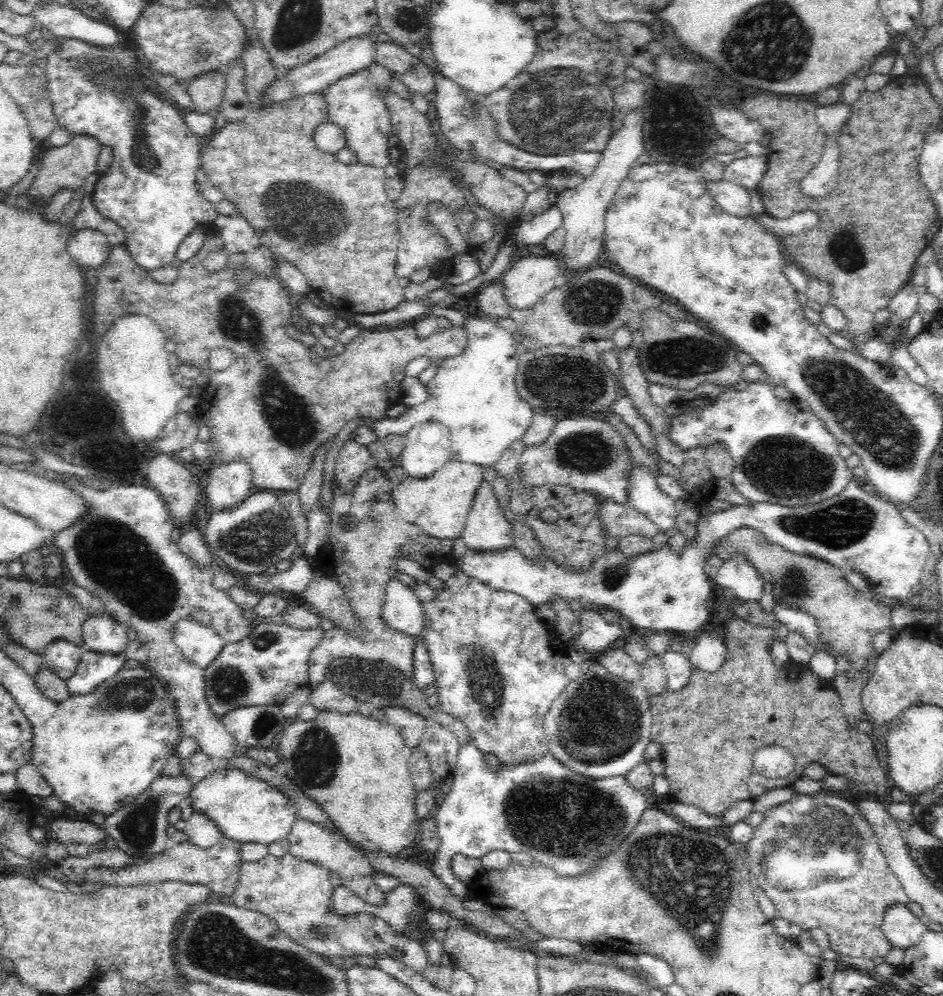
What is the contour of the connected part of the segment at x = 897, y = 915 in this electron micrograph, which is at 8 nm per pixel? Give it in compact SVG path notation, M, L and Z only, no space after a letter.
M894 905L885 912L882 932L894 948L907 949L920 942L926 925L906 905Z

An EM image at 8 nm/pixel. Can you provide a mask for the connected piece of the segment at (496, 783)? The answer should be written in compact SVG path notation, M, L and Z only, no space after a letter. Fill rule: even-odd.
M473 742L462 745L457 755L457 764L451 776L454 781L452 782L452 791L448 796L440 797L438 805L434 809L434 816L436 818L441 844L436 852L431 870L442 882L444 882L453 895L462 896L465 887L465 885L454 876L451 868L452 858L456 854L460 853L470 858L478 858L481 860L488 852L492 852L492 850L506 850L510 853L523 851L532 856L534 861L538 861L542 863L542 865L554 869L560 876L576 876L576 874L580 874L580 872L586 872L586 870L592 869L592 864L594 864L600 856L608 854L610 850L615 850L618 844L622 842L622 838L626 838L634 826L638 824L638 820L640 820L642 813L652 806L647 793L630 786L623 776L604 778L603 780L586 778L566 768L562 763L558 762L550 752L548 752L544 758L540 758L538 762L534 762L534 764L522 764L516 765L515 767L501 765L497 771L498 772L494 772L490 769L487 764L486 756L478 750Z

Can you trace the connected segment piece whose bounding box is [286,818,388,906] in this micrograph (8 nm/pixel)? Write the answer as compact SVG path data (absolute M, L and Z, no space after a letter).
M300 818L294 822L286 839L290 844L290 853L293 856L302 858L303 861L314 862L328 871L336 872L340 875L341 884L367 903L378 906L385 903L388 891L377 886L373 879L373 874L376 871L370 865L368 858L352 847L348 840L344 840L321 824Z

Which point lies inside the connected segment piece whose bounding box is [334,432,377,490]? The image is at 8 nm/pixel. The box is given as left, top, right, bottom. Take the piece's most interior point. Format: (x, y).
(352, 461)

